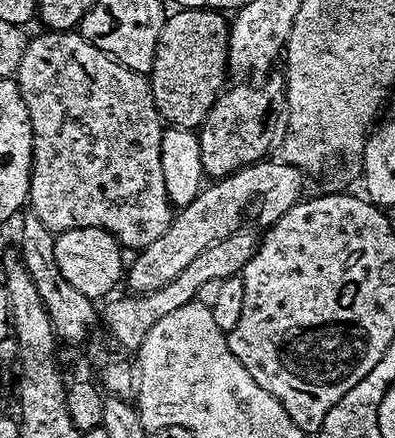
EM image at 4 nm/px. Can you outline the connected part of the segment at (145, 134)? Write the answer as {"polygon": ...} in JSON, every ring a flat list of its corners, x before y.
{"polygon":[[43,30,40,36,32,35,27,41,27,49,19,63,17,83,25,98,25,106,29,110,29,118,33,126,33,162,31,163,31,195,30,211,52,232,58,234,71,228,103,228,111,233,120,245,127,246,131,240,131,231,135,228,135,216,167,216,173,212,169,194,165,190,165,170,161,170,161,138,165,131,164,121,153,102,153,90,150,79,142,72,129,70,119,60,105,54,93,42,79,35,78,31,56,32]]}

